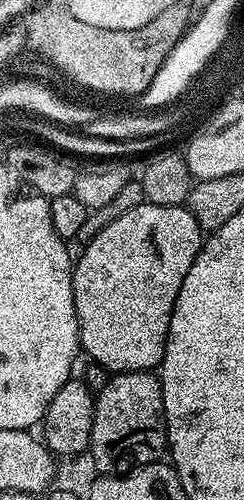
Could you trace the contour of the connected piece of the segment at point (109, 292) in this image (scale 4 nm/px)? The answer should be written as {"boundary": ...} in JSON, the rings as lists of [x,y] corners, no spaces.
{"boundary":[[[144,201],[129,209],[129,213],[121,213],[117,221],[105,225],[93,241],[86,243],[83,252],[74,260],[71,273],[82,354],[87,354],[88,360],[102,366],[107,373],[154,372],[163,362],[169,321],[173,317],[181,281],[185,281],[185,273],[189,273],[189,265],[193,265],[202,249],[204,238],[203,228],[197,225],[186,206],[166,207]]]}

